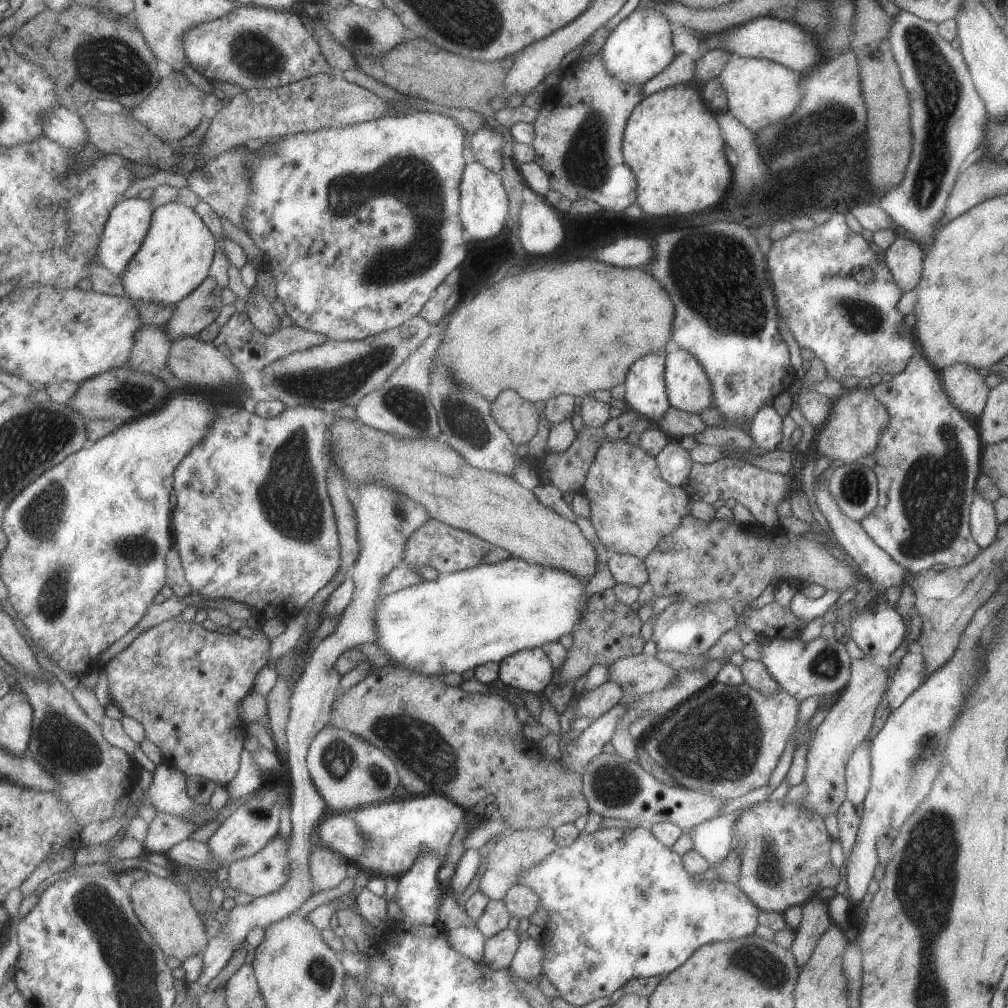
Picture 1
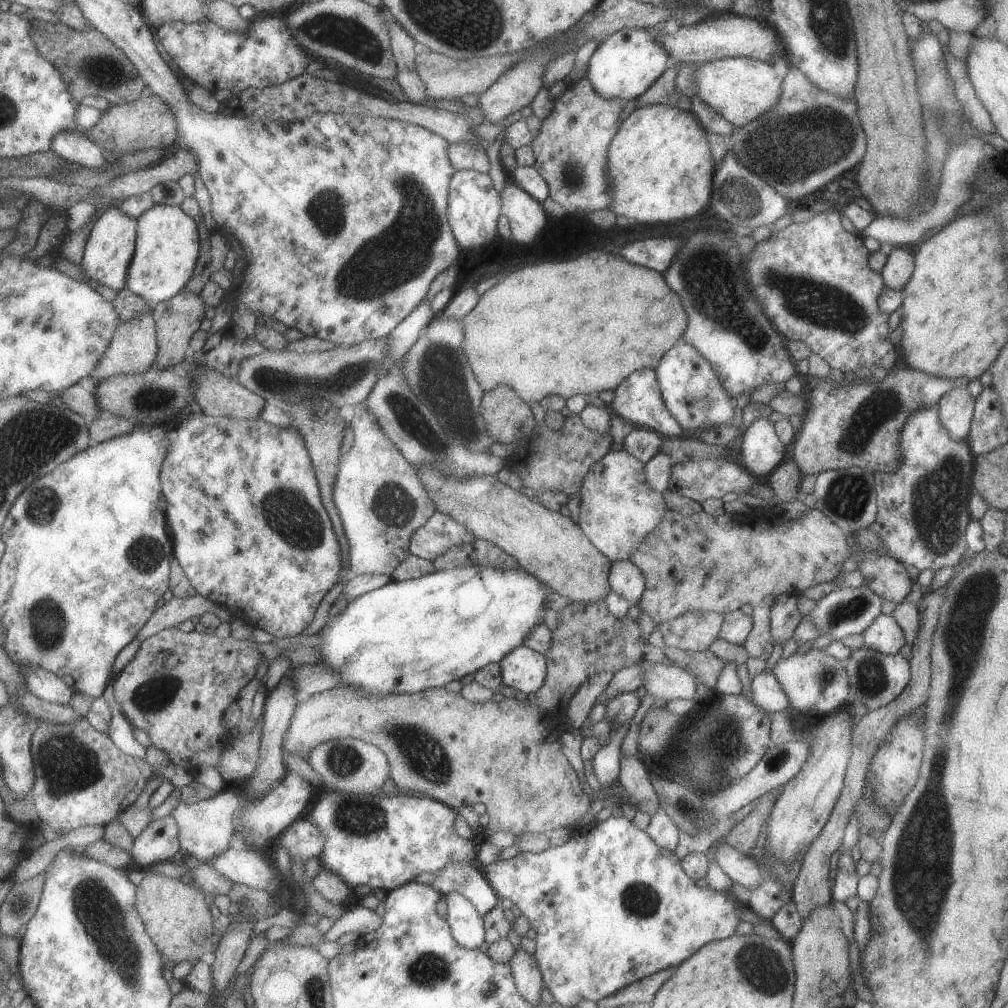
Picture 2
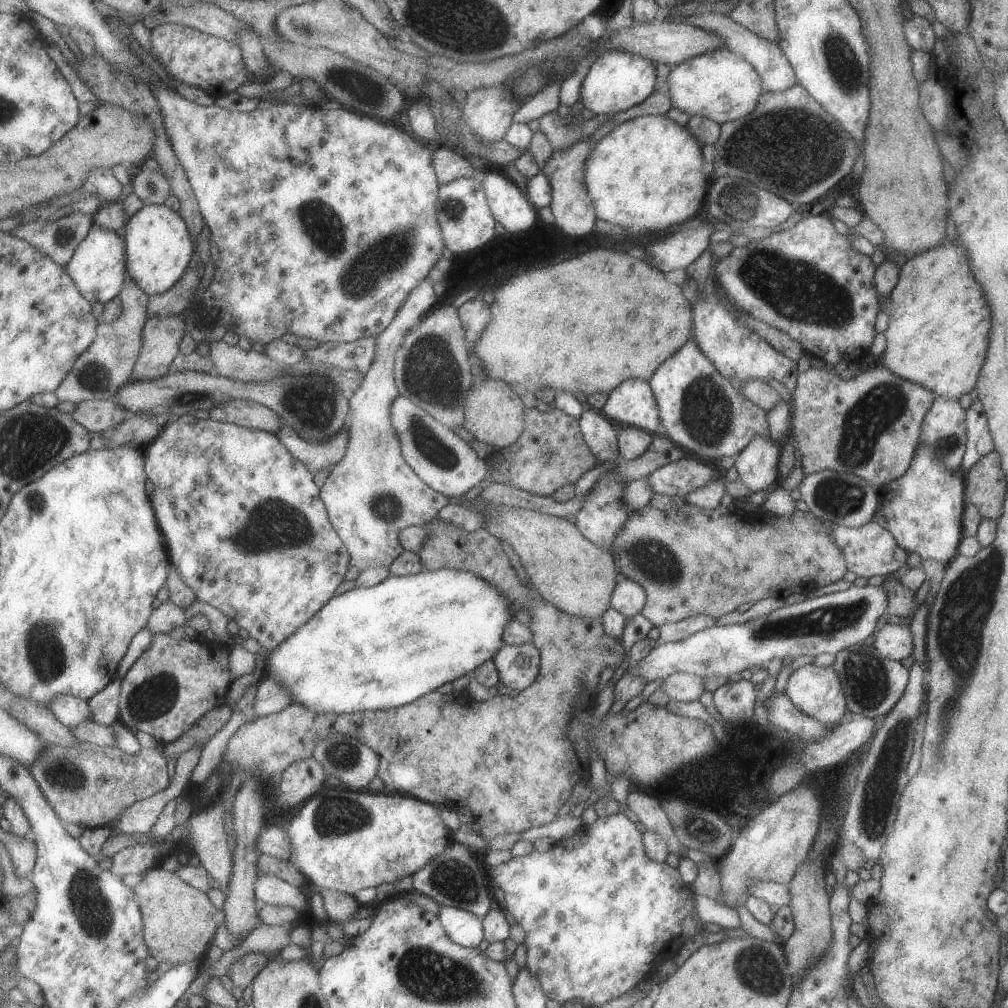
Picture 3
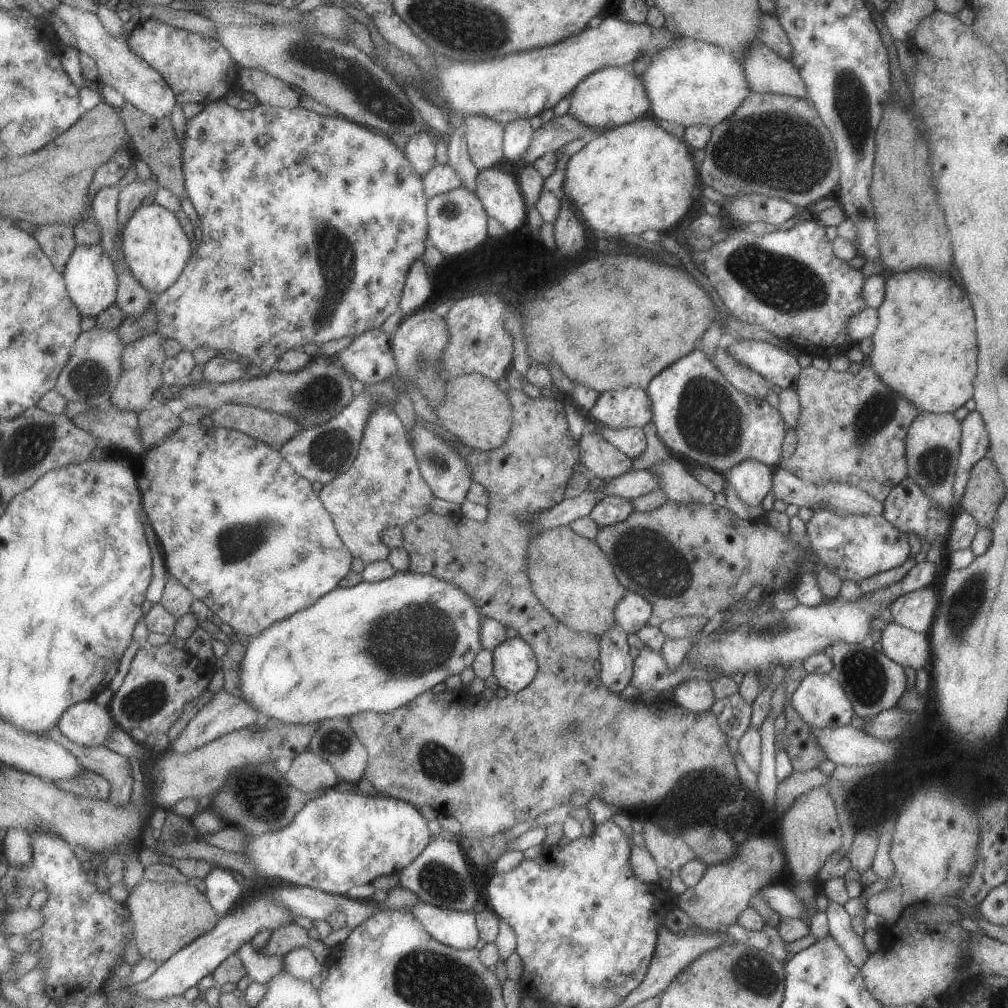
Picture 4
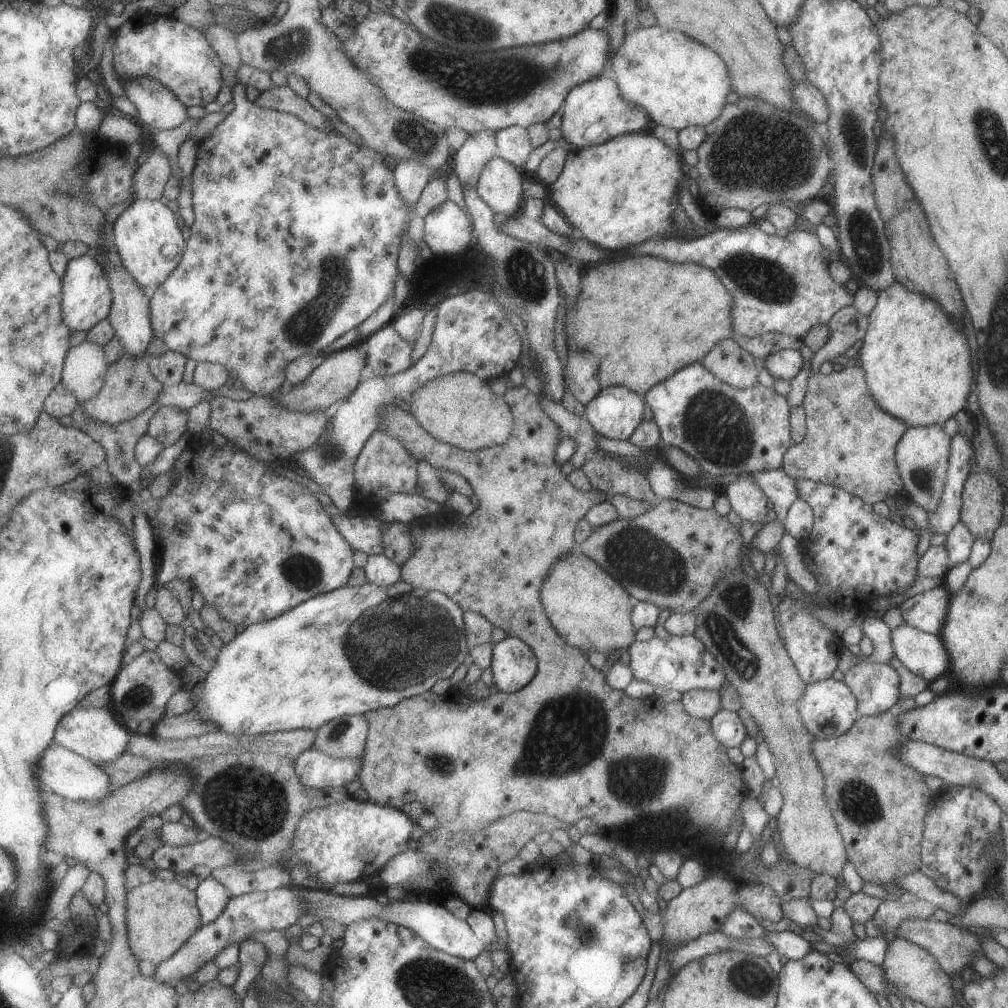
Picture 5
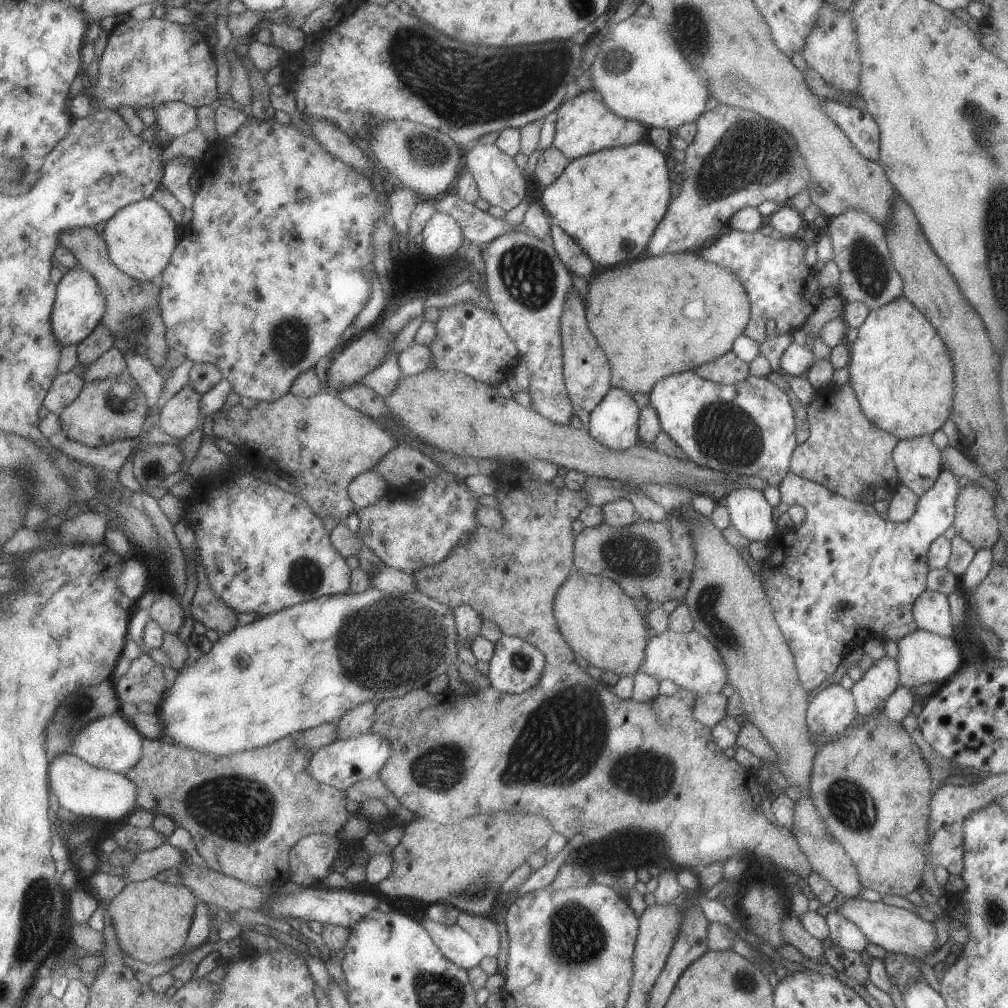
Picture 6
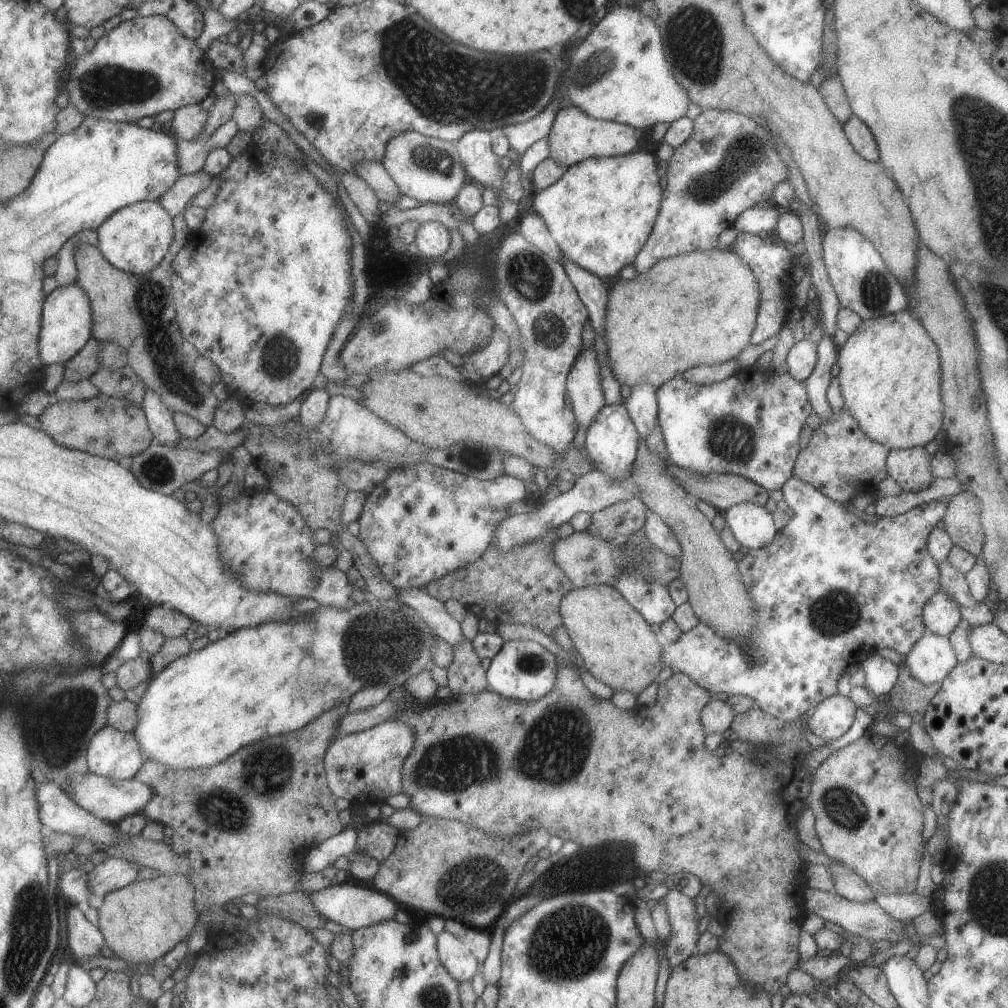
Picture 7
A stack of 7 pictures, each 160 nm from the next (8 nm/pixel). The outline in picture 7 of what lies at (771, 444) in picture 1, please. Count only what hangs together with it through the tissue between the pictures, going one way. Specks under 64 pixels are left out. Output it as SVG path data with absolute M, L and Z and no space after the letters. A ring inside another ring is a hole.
M743 502L723 513L725 524L740 547L761 549L773 540L775 526L771 514L763 507Z

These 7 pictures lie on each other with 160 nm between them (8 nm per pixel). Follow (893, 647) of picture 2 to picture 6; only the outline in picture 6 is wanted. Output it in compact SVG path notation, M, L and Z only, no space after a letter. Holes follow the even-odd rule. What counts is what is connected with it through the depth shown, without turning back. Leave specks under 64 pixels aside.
M917 629L897 642L898 656L896 659L898 665L897 686L911 688L920 686L929 682L937 684L945 683L963 664L962 649L958 642L952 637L941 637L937 634Z

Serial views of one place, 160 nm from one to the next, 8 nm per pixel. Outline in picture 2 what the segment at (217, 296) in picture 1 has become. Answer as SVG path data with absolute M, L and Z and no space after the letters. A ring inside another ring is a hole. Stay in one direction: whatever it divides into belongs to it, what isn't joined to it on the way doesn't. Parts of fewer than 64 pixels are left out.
M185 290L170 301L155 304L154 317L156 318L160 346L155 366L169 369L185 362L191 339L198 330L201 330L205 314L207 314L207 304L201 298L201 291Z

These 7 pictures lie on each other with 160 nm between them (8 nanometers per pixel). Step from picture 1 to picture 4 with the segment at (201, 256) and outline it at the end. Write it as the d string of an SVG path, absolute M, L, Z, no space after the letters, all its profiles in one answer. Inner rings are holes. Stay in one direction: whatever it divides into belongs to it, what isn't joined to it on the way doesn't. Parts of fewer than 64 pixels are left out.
M146 202L128 221L122 234L125 260L145 288L158 296L179 280L190 261L193 246L174 212L157 202Z

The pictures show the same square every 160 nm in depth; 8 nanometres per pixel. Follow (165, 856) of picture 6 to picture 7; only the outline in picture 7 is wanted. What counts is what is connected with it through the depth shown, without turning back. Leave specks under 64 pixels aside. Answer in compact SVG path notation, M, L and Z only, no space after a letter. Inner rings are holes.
M108 857L103 864L95 865L89 872L89 886L93 898L100 902L107 894L126 888L137 881L140 865L133 860Z

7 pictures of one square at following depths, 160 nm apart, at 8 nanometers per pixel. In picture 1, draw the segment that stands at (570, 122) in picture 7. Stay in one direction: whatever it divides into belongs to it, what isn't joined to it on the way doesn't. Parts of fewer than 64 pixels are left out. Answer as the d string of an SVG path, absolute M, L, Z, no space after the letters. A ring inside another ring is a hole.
M637 8L609 32L601 48L605 70L623 84L643 86L662 72L677 56L671 44L669 22L653 8Z

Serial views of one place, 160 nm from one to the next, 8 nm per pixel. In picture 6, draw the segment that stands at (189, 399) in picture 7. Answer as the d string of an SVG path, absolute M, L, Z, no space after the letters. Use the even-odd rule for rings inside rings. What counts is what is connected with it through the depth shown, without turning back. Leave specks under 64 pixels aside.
M84 226L66 230L59 233L58 239L61 245L75 253L79 265L90 270L98 278L108 302L104 322L94 330L93 334L78 344L79 363L87 363L91 366L105 351L116 346L116 339L129 335L160 372L168 350L171 349L160 305L160 280L140 281L123 272L111 260L110 248L104 233L99 232L97 228Z

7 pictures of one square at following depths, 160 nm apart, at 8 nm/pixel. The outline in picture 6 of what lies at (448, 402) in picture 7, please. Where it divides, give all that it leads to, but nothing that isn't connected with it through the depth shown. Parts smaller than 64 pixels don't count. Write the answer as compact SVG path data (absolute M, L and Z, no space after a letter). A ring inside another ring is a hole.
M429 369L419 375L402 375L395 389L391 394L385 396L388 408L395 414L399 422L403 422L417 438L421 438L424 443L431 447L436 447L448 454L454 453L457 456L472 456L475 458L506 458L525 463L529 460L545 460L557 467L566 468L567 471L573 470L598 478L609 478L619 480L619 482L631 482L635 486L639 484L679 484L685 488L691 488L695 495L709 494L716 503L722 503L723 499L735 490L737 486L729 480L729 474L702 468L693 462L677 460L671 456L666 456L653 450L648 444L638 442L633 448L627 450L609 450L595 442L586 430L576 430L570 425L555 424L543 418L538 412L529 407L523 407L513 399L500 398L495 388L489 387L486 383L481 383L471 377L461 374L461 372L443 371Z

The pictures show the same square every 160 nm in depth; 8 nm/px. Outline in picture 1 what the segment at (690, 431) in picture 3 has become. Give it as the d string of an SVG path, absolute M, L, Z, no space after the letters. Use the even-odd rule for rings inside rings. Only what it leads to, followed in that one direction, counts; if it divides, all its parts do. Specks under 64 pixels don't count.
M670 346L663 364L663 382L670 406L695 415L711 408L713 402L711 382L695 356L681 348Z

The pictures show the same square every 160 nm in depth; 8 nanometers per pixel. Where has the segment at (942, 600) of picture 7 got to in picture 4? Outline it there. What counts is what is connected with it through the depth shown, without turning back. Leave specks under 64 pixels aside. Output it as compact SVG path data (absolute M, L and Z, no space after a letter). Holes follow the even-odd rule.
M929 586L896 597L887 607L890 610L891 622L916 633L928 634L937 605L932 586Z

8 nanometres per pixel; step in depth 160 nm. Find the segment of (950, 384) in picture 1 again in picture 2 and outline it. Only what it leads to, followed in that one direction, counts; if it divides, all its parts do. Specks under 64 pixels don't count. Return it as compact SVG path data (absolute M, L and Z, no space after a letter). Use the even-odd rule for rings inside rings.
M963 387L952 388L938 400L938 417L951 438L965 440L974 413L974 397Z

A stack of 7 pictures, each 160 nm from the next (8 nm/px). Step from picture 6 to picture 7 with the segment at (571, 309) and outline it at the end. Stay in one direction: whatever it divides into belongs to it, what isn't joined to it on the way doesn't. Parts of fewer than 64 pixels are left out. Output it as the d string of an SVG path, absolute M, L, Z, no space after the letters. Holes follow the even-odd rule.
M593 345L581 347L577 360L571 364L565 387L577 426L586 431L595 414L604 406L599 364Z

